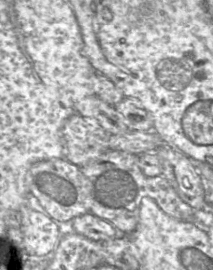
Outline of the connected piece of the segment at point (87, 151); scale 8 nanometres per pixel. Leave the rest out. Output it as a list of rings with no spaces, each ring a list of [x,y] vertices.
[[[74,114],[66,119],[61,130],[63,159],[82,167],[109,151],[111,135],[96,120]]]

